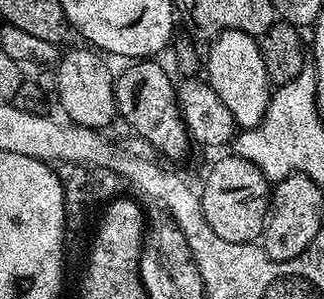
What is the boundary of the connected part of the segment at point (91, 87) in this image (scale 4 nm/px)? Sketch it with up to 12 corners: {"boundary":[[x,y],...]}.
{"boundary":[[98,50],[58,60],[54,94],[76,127],[117,119],[113,71]]}

